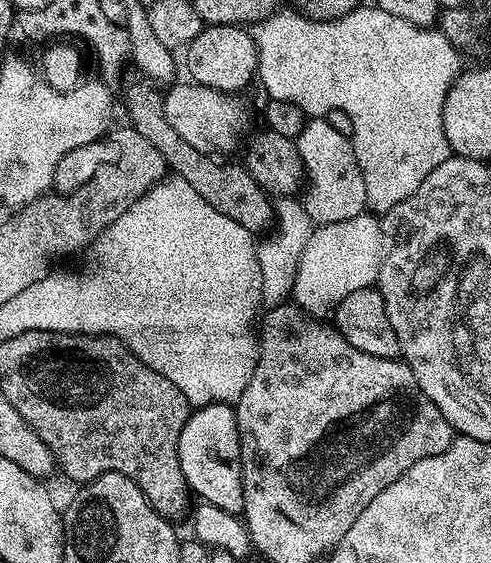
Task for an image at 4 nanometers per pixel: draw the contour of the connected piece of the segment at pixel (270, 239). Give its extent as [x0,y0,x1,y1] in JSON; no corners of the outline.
[256,196,315,307]

